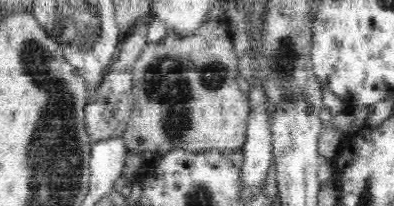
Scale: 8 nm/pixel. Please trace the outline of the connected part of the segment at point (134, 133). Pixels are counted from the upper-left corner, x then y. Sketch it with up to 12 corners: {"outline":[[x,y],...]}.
{"outline":[[223,19],[135,62],[127,151],[242,150]]}

